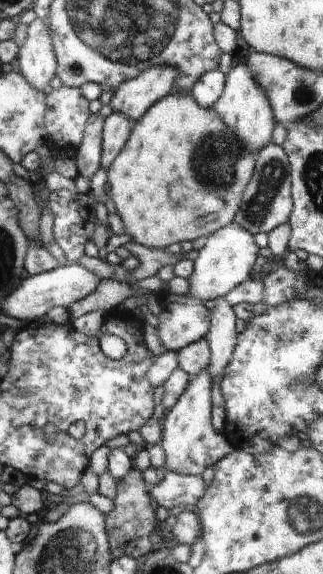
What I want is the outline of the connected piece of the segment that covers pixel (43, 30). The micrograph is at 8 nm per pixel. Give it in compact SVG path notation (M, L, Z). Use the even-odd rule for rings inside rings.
M34 18L26 26L26 40L18 48L20 74L30 80L38 90L54 76L54 66L58 66L58 58L54 56L54 40L48 34L48 28L42 18Z

